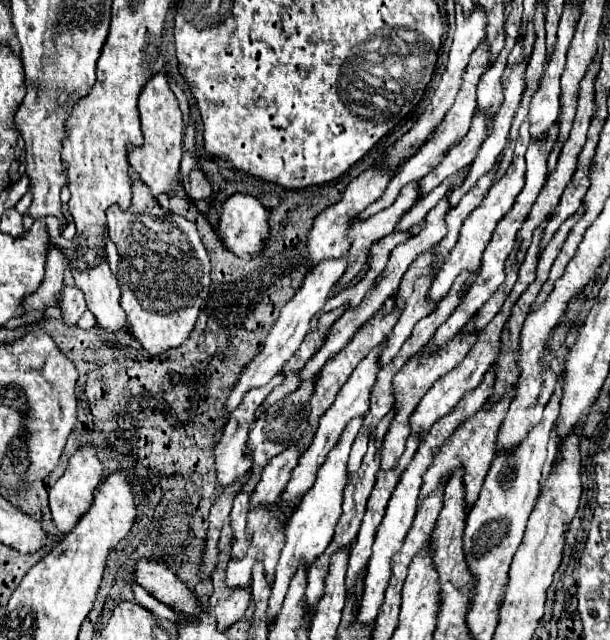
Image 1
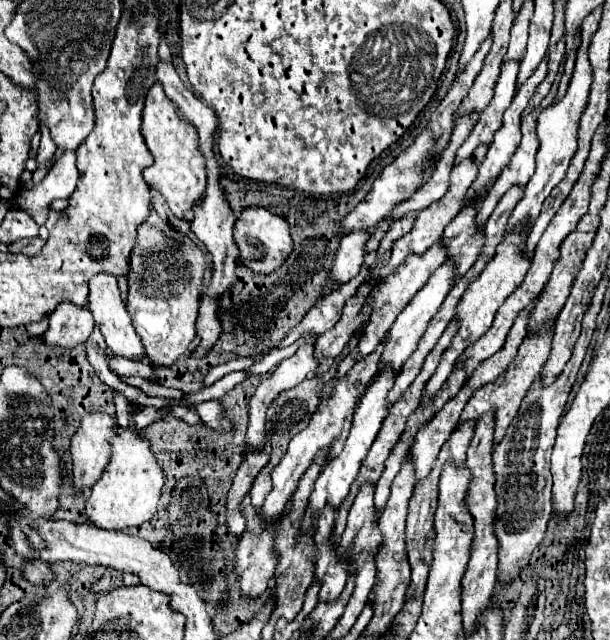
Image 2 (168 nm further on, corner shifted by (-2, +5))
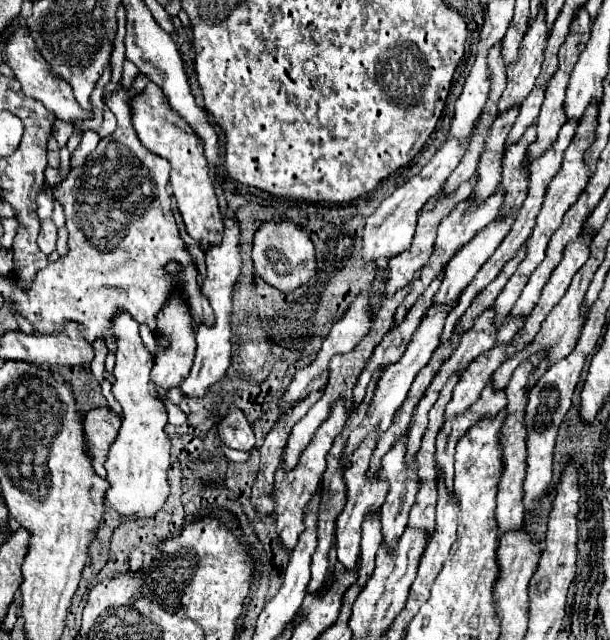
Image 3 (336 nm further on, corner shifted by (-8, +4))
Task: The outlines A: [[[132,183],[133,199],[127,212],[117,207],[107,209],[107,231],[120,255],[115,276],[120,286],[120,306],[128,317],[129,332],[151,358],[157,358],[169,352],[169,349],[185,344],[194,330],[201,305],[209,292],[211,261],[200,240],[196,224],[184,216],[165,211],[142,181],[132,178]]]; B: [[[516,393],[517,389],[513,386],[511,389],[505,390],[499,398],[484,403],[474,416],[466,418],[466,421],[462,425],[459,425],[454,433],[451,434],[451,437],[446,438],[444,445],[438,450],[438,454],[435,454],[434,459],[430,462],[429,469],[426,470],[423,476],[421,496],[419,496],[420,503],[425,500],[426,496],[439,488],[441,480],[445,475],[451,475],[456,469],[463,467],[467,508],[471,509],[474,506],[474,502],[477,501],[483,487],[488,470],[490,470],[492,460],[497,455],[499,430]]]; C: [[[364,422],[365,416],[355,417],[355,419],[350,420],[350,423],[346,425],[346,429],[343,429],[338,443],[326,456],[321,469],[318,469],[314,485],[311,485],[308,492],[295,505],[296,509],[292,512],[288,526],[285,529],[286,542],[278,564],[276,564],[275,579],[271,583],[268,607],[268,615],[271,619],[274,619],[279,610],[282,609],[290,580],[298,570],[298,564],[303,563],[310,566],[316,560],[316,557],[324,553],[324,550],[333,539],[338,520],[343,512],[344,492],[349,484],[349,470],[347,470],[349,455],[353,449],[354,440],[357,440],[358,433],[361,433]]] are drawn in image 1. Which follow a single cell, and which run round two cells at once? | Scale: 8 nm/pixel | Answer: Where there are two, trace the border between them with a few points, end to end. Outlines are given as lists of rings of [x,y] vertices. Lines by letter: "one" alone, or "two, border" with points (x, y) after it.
A: one
B: one
C: one

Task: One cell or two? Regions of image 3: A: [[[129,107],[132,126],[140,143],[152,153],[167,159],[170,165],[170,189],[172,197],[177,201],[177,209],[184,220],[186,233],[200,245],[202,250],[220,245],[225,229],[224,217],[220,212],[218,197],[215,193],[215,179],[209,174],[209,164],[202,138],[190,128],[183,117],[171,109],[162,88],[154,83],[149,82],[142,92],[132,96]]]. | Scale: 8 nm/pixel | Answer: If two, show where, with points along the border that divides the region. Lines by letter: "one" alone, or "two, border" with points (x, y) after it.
A: one

